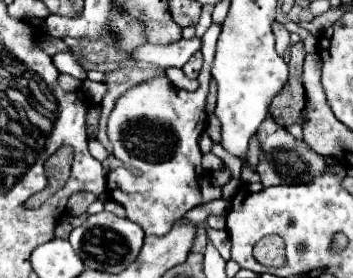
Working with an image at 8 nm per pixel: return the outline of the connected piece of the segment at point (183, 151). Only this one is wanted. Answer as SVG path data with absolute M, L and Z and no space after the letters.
M210 25L202 37L206 57L196 91L178 89L166 75L158 75L122 93L108 117L106 135L112 143L112 155L124 163L124 167L108 173L110 199L124 205L128 217L138 223L146 235L162 237L188 209L220 199L220 187L210 183L210 173L200 165L202 151L198 147L198 139L206 129L206 97L218 35L220 25Z

